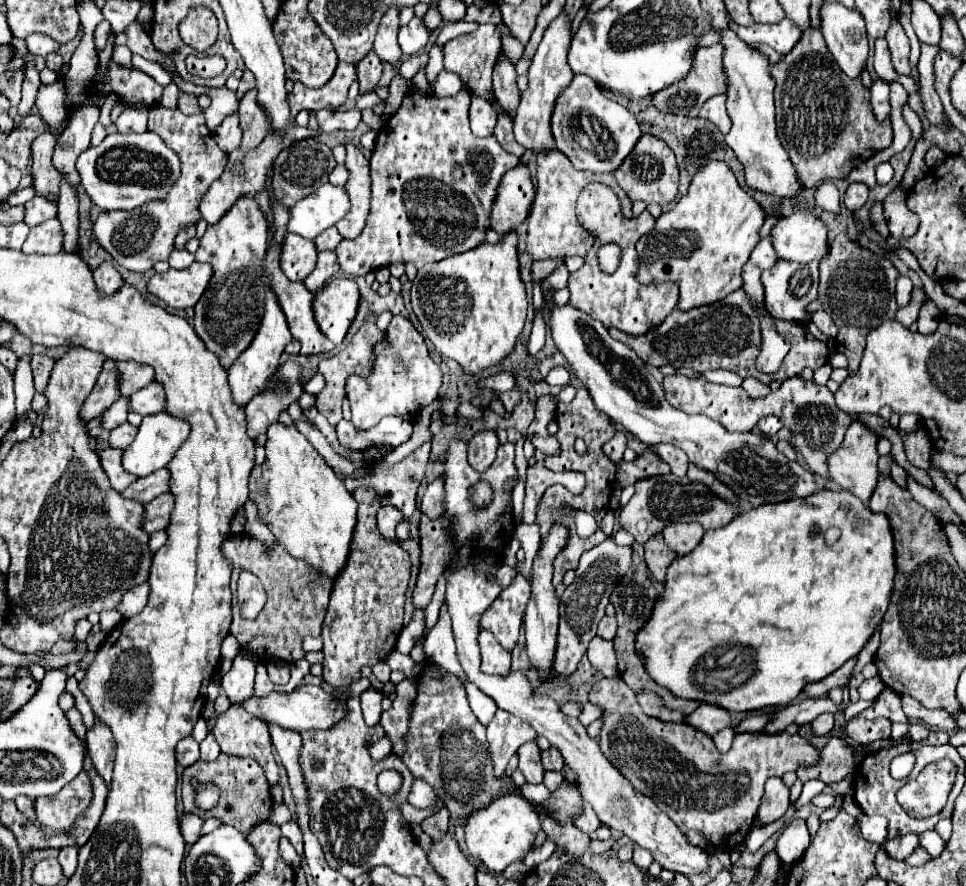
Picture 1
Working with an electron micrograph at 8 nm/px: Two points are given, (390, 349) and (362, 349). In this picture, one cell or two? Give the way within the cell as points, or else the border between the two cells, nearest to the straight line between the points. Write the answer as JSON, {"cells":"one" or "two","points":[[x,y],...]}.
{"cells":"two","points":[[347,398],[346,385],[348,379],[352,375],[359,375],[365,378],[371,375],[371,370],[375,363],[375,346],[387,339],[387,332]]}

